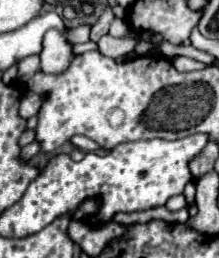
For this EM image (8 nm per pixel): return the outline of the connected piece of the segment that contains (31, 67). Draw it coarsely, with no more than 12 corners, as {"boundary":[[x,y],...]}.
{"boundary":[[39,55],[19,62],[17,78],[27,82],[40,70]]}

